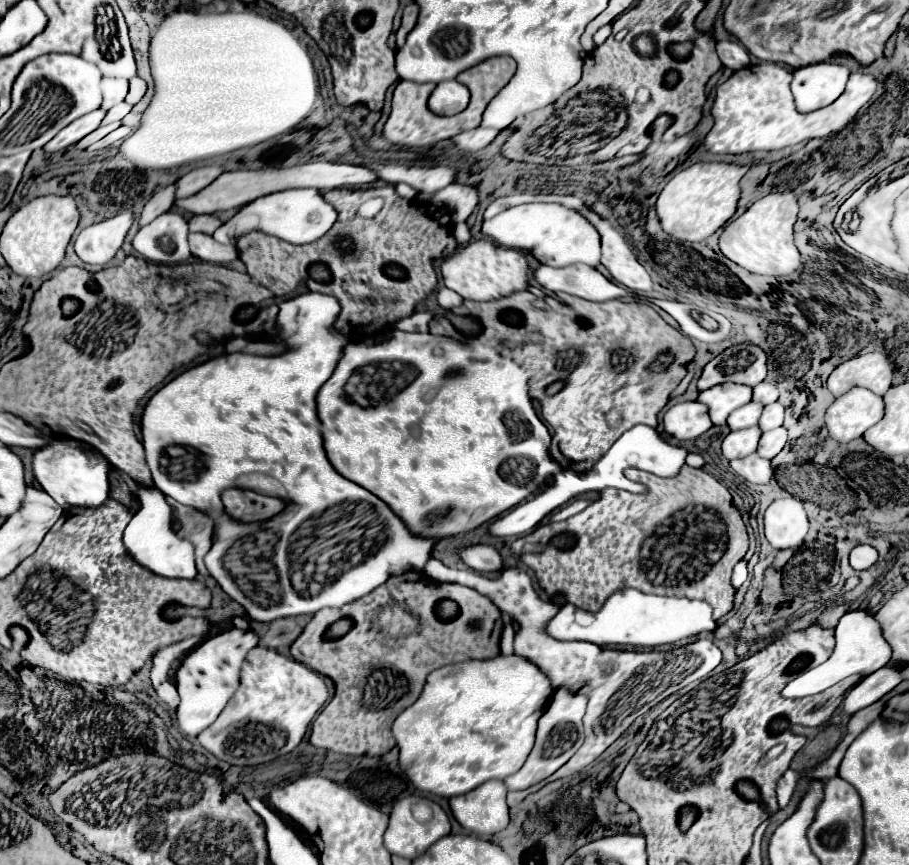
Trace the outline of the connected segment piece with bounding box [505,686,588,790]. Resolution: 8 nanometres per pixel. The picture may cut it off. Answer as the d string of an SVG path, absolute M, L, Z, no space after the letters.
M564 686L557 687L553 692L551 704L545 708L541 720L539 720L539 728L537 728L537 742L533 752L529 754L525 766L505 778L505 784L509 790L525 790L545 778L549 778L553 772L557 772L581 746L583 746L583 716L587 710L588 700L579 692L571 692Z

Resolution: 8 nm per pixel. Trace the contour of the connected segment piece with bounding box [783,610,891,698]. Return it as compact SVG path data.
M865 610L847 612L835 628L835 640L837 640L837 646L835 646L835 652L831 654L831 658L827 662L823 662L821 666L805 670L799 678L795 678L783 690L785 698L803 698L803 696L819 694L819 692L831 688L835 684L835 680L857 674L857 666L881 666L891 660L891 656L887 656L887 640L883 638L879 624L875 624L875 618L869 616Z

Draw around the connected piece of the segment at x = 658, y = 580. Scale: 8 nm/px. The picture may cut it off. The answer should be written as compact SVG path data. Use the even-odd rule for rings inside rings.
M683 466L683 470L681 470L681 472L679 472L679 474L675 476L675 478L657 478L655 474L647 474L647 472L643 472L643 470L637 470L637 468L627 468L627 470L625 470L625 476L627 476L627 478L631 478L631 480L637 480L637 482L643 482L643 484L647 484L651 492L649 492L647 496L641 496L641 494L631 494L631 492L627 492L627 490L613 490L613 488L607 488L607 490L603 490L603 492L601 492L601 498L599 498L597 502L593 502L593 504L591 504L591 506L589 506L587 510L583 510L583 514L577 514L577 516L573 516L573 518L565 520L565 522L553 522L553 524L547 524L547 526L539 526L539 528L535 528L535 530L533 530L531 534L527 534L527 536L521 536L519 540L515 540L515 542L513 542L513 546L511 546L513 554L517 554L517 556L519 556L519 560L521 560L521 562L523 562L525 566L533 568L533 572L535 572L535 576L537 576L537 580L539 580L539 586L541 586L541 588L543 588L543 590L545 590L545 592L547 592L549 596L559 596L559 594L561 594L565 602L569 602L569 604L575 604L575 606L577 606L577 608L581 608L581 610L597 612L597 610L599 610L599 608L603 606L603 602L607 600L607 596L609 596L611 592L615 592L615 590L619 590L619 588L625 588L625 586L627 586L627 588L637 588L637 590L641 590L641 592L647 592L647 594L667 594L667 596L685 596L685 598L699 598L699 600L705 600L705 602L709 602L709 604L713 606L713 616L715 616L715 620L723 618L723 616L725 616L727 612L731 612L731 610L733 610L733 604L735 604L735 588L733 588L733 584L731 584L731 572L733 572L733 566L735 566L735 562L737 562L737 560L741 560L741 558L745 556L745 552L747 552L747 546L749 546L749 538L747 538L747 528L745 528L743 520L741 520L741 514L739 514L739 510L737 510L737 508L733 506L733 496L731 496L731 492L729 492L729 490L727 490L727 488L725 488L725 486L723 486L723 484L721 484L721 482L719 482L717 478L715 478L715 476L711 476L711 474L703 472L703 470L691 468L691 466ZM657 528L659 528L659 530L663 532L663 536L661 536L663 548L659 548L657 544L651 544L651 542L649 542L649 540L653 538L653 534L657 532ZM525 544L537 544L537 546L541 546L541 550L539 550L539 552L523 552L523 546L525 546ZM663 550L669 550L669 552L667 552L667 556L671 556L671 558L673 558L675 562L673 562L673 560L671 560L671 562L667 562L667 560L663 562L663 560L659 558L659 556L663 554Z

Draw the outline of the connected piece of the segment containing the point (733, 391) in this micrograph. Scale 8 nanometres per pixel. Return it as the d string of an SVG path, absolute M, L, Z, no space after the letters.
M719 384L699 392L699 402L709 408L713 426L723 426L729 412L751 400L751 388L739 384Z

